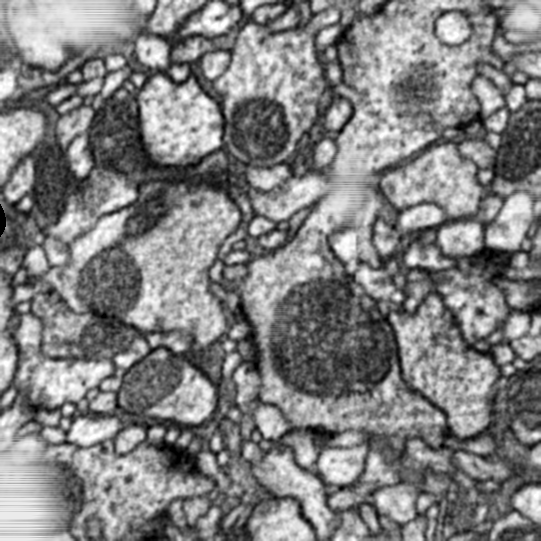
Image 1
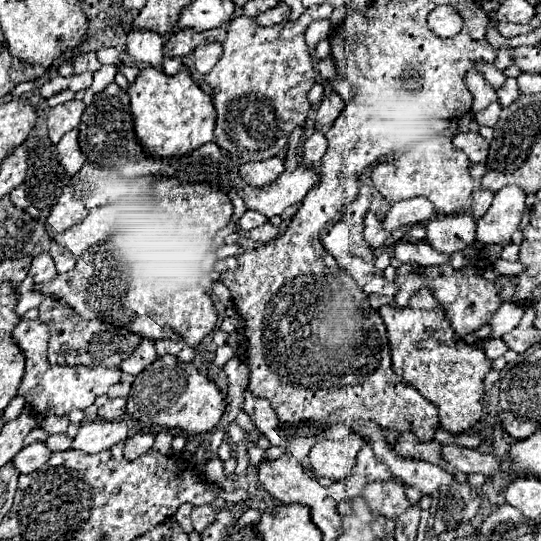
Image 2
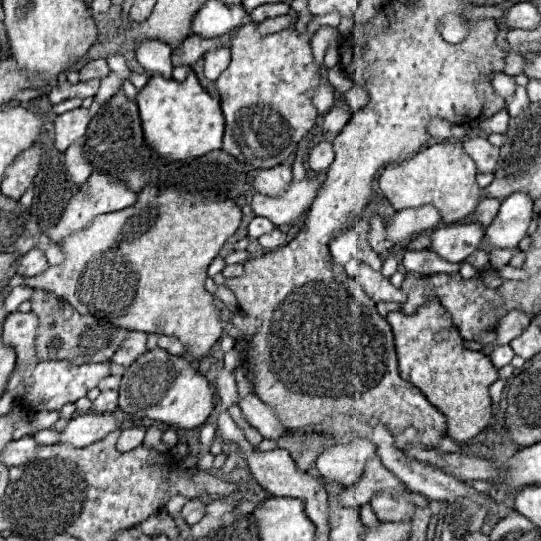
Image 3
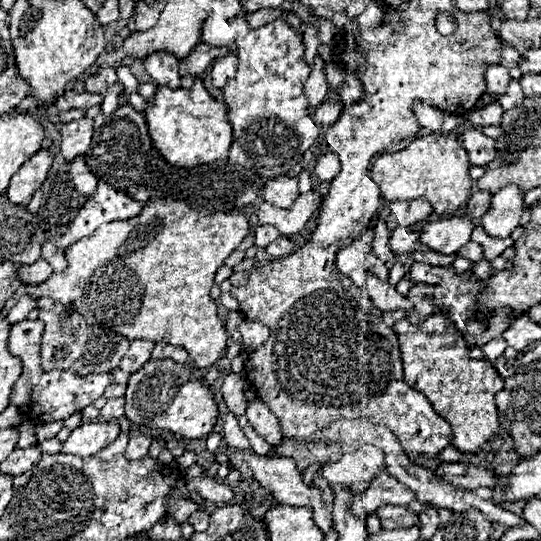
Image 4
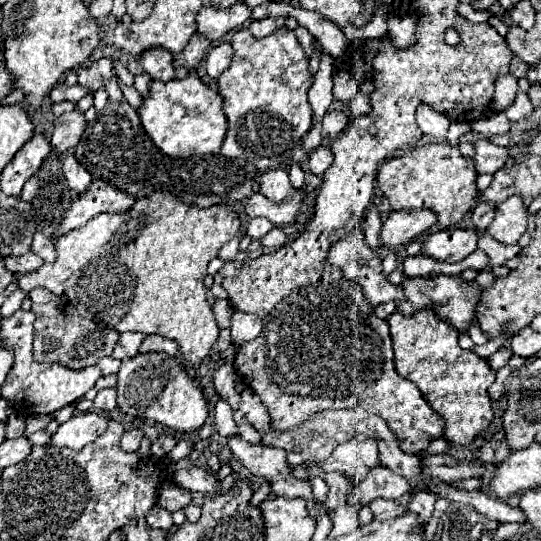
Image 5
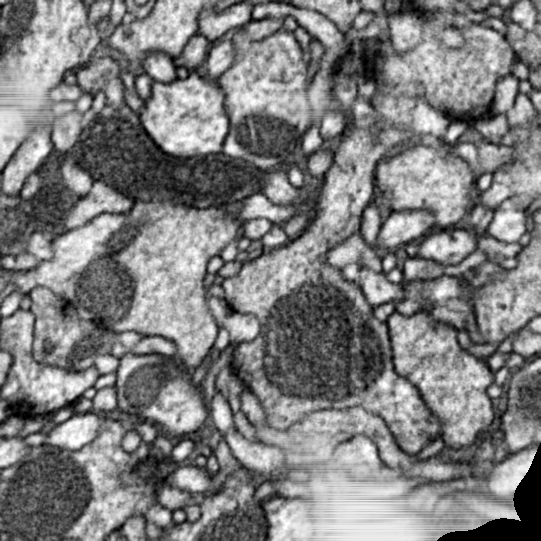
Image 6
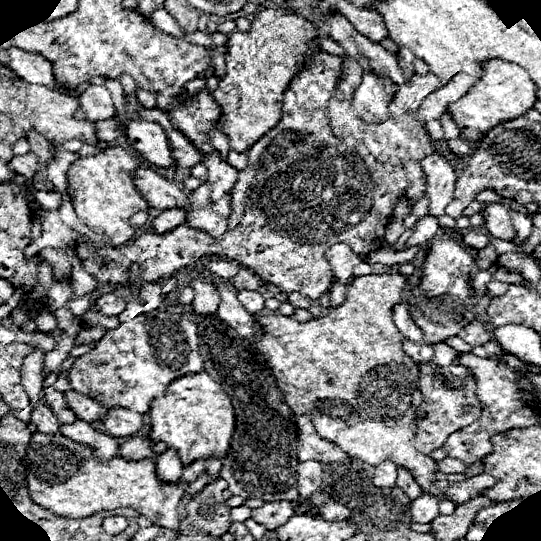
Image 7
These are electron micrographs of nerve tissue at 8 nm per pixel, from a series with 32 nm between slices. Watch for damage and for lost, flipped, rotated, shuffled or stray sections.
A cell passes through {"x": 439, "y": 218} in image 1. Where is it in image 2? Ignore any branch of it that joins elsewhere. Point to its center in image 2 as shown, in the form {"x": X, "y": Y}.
{"x": 418, "y": 210}

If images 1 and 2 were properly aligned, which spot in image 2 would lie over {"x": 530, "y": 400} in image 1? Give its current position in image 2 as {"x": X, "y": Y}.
{"x": 522, "y": 393}

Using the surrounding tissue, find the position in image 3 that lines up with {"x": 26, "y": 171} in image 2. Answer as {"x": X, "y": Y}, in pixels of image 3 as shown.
{"x": 34, "y": 178}

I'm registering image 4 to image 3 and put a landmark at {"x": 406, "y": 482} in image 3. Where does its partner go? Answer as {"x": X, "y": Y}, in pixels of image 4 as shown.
{"x": 413, "y": 491}

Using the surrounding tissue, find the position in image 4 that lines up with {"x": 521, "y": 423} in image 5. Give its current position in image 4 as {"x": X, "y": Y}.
{"x": 528, "y": 432}

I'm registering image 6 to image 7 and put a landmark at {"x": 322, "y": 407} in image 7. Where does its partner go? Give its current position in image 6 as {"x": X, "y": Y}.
{"x": 127, "y": 230}

